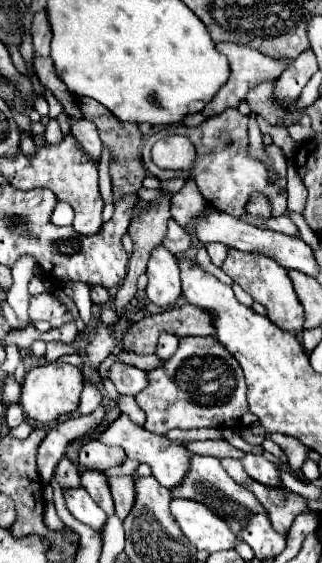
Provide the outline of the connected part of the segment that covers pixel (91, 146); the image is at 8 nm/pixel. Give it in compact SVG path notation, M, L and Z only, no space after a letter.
M69 118L69 124L71 124L71 134L79 140L79 144L87 150L87 154L95 160L99 160L101 156L101 140L99 140L99 134L97 134L97 128L93 126L93 122L85 120L85 118L79 118L79 120L73 120Z

